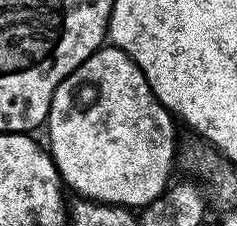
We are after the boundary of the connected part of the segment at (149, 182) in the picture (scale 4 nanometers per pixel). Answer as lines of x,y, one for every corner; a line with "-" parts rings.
105,45
82,61
82,65
78,65
78,69
67,75
58,89
54,89
46,120
47,146
61,180
67,186
69,183
77,191
77,196
93,203
110,203
113,207
143,209
162,196
169,186
178,150
174,125
172,113
157,102
142,69
138,69
122,49

